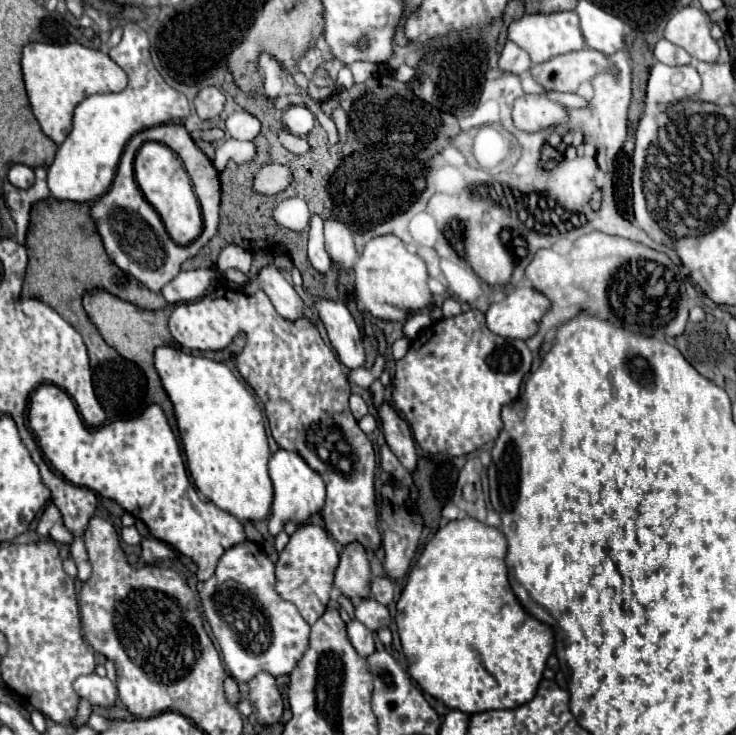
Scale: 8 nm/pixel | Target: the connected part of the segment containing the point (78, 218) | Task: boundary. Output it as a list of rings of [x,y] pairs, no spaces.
[[[46,198],[32,206],[30,210],[30,226],[26,234],[26,250],[28,250],[28,270],[26,270],[26,288],[28,294],[52,306],[66,322],[74,326],[76,310],[82,308],[82,294],[90,286],[104,286],[112,294],[120,294],[122,300],[128,300],[144,310],[160,310],[168,302],[162,294],[146,290],[136,278],[122,272],[104,252],[102,238],[96,232],[94,220],[88,214],[88,202],[70,202]]]

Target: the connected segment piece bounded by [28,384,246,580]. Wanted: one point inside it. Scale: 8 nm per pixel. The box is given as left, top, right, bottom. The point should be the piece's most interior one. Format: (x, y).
(137, 463)

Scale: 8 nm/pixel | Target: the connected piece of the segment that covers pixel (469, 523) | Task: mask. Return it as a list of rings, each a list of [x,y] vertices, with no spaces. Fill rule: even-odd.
[[[464,518],[464,520],[452,520],[448,522],[444,528],[440,528],[434,538],[426,544],[426,548],[422,550],[418,562],[414,564],[414,568],[408,574],[408,582],[400,594],[400,600],[396,602],[396,626],[398,626],[398,634],[400,634],[400,642],[402,642],[402,652],[408,660],[408,672],[410,676],[420,684],[420,688],[424,692],[428,692],[430,696],[442,700],[448,708],[460,710],[464,714],[478,714],[478,712],[486,712],[486,710],[502,710],[502,708],[516,708],[524,702],[530,702],[534,698],[534,692],[542,680],[542,672],[546,666],[546,660],[552,652],[552,642],[554,642],[554,632],[548,624],[542,624],[540,620],[536,620],[534,616],[530,616],[520,602],[516,600],[510,582],[508,582],[508,570],[504,564],[504,556],[506,556],[506,538],[498,528],[490,528],[474,518]]]

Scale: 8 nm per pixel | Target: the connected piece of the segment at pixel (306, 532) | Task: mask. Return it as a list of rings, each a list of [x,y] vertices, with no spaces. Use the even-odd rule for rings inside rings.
[[[300,524],[290,544],[280,552],[276,562],[276,592],[278,594],[316,594],[316,598],[288,598],[308,624],[314,624],[326,610],[330,600],[330,588],[334,580],[334,570],[338,566],[338,550],[330,540],[328,532],[316,524]]]

